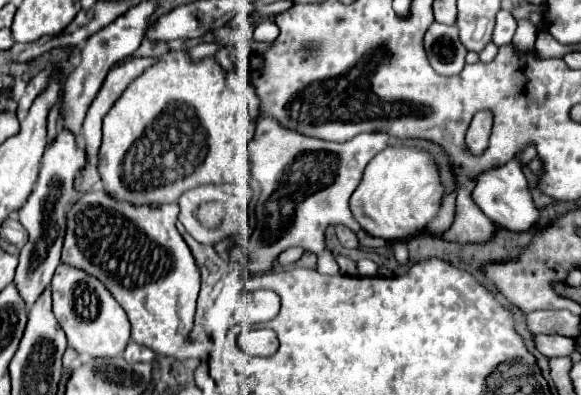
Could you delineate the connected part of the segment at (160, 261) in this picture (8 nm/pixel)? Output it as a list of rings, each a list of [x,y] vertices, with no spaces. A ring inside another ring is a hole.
[[[86,192],[68,214],[68,230],[62,248],[62,264],[80,268],[86,274],[98,278],[118,304],[128,314],[132,326],[132,340],[154,350],[160,356],[172,356],[176,360],[206,358],[204,346],[190,342],[188,334],[194,326],[196,298],[200,292],[200,270],[188,244],[176,230],[178,206],[130,206],[128,202],[116,202],[106,198],[106,192]]]

